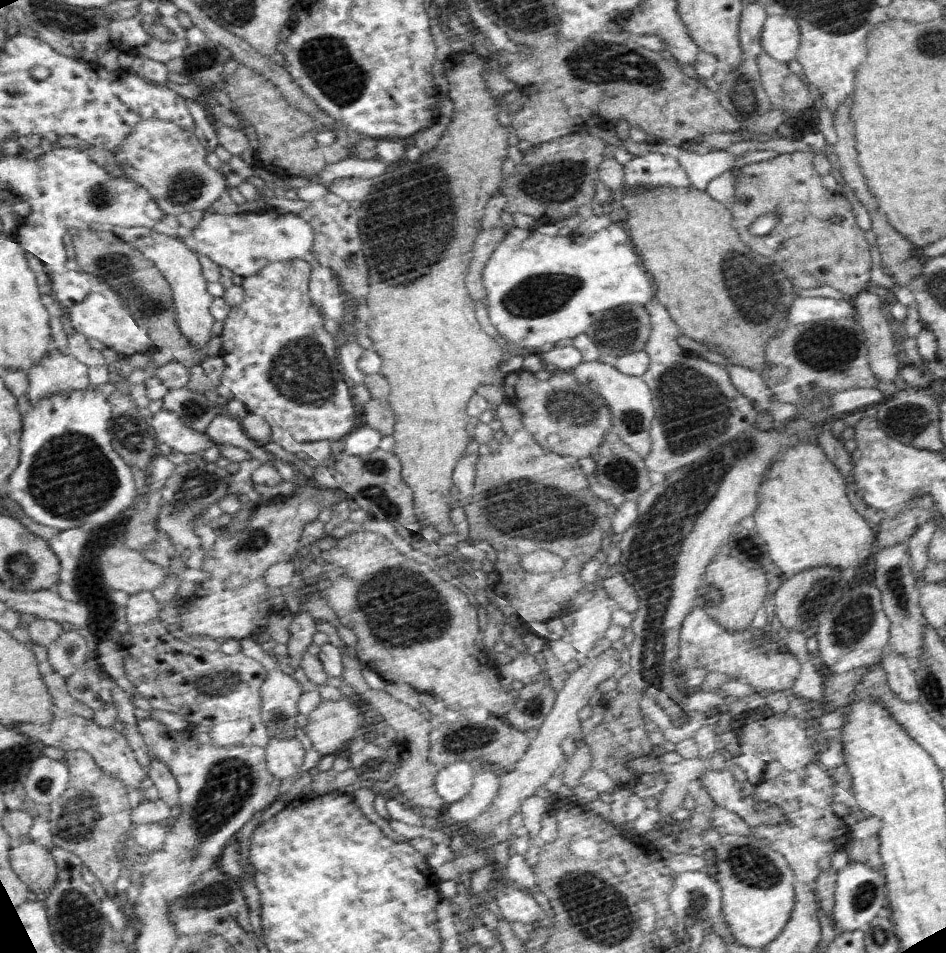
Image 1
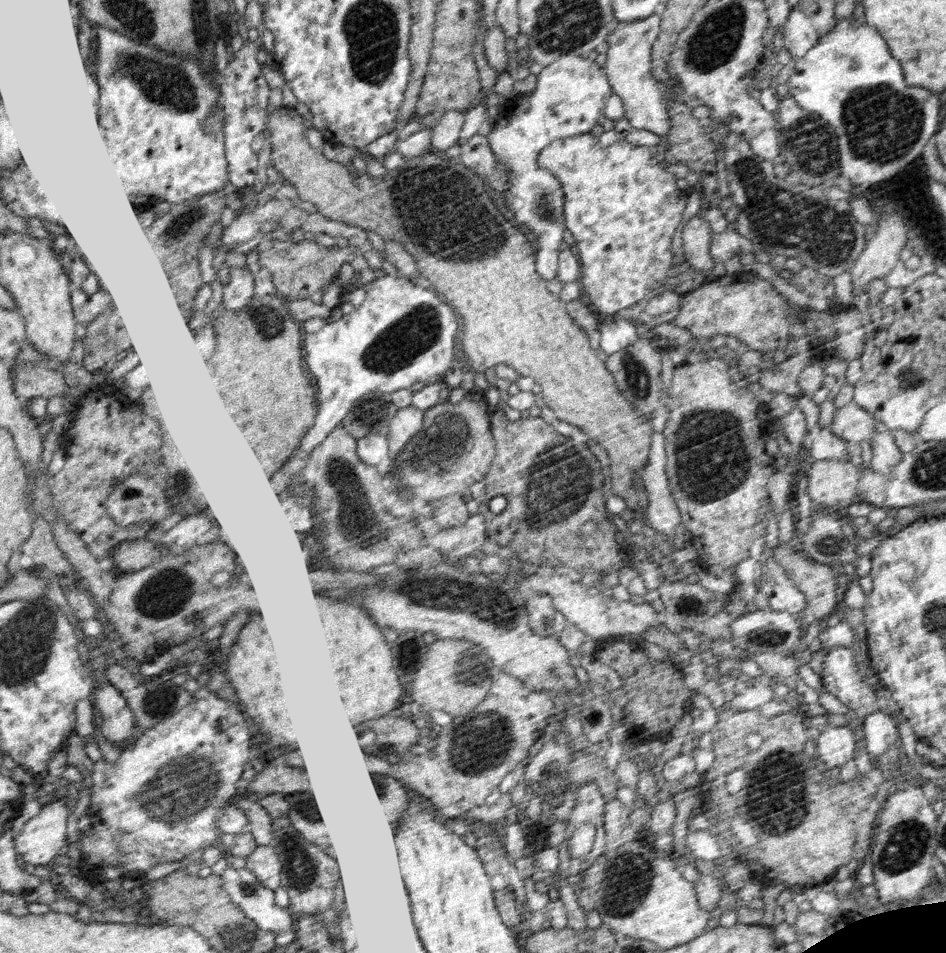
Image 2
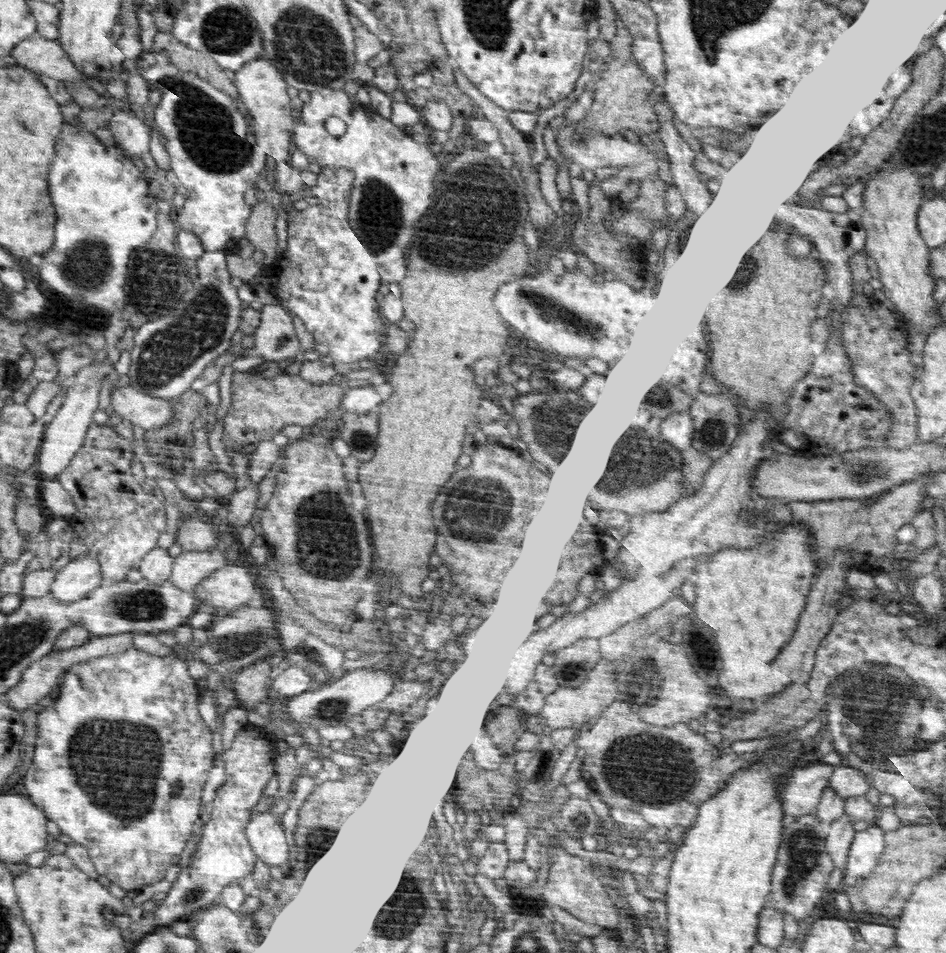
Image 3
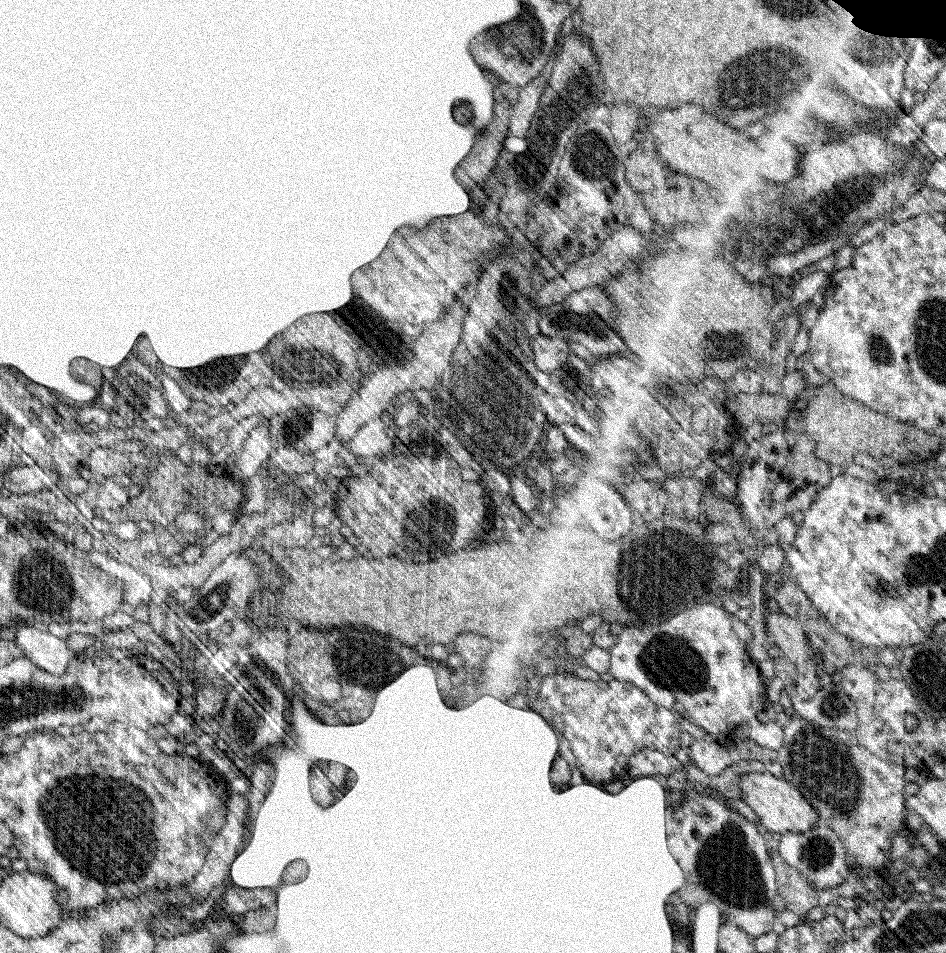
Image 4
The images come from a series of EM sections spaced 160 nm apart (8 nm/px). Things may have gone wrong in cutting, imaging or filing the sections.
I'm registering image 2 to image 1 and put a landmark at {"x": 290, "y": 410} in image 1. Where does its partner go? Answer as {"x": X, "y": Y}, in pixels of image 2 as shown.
{"x": 647, "y": 261}

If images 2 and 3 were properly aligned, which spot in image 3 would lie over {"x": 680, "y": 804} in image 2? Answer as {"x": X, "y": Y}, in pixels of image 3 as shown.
{"x": 478, "y": 886}

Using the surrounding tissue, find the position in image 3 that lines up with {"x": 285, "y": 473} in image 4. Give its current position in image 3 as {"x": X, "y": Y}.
{"x": 534, "y": 673}

